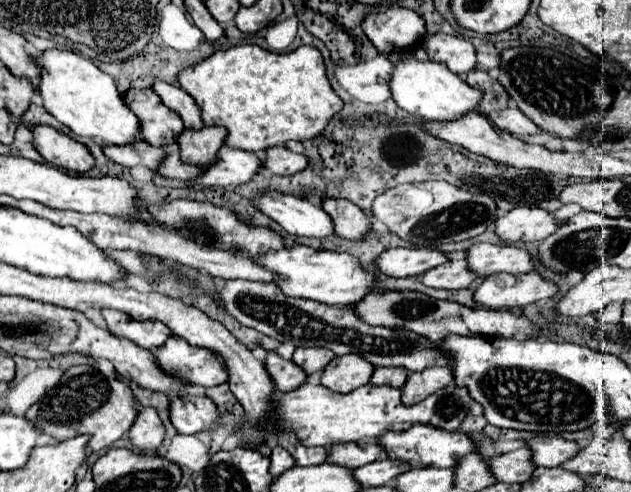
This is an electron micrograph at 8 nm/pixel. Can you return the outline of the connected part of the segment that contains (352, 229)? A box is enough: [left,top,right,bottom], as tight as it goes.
[322,196,370,240]

